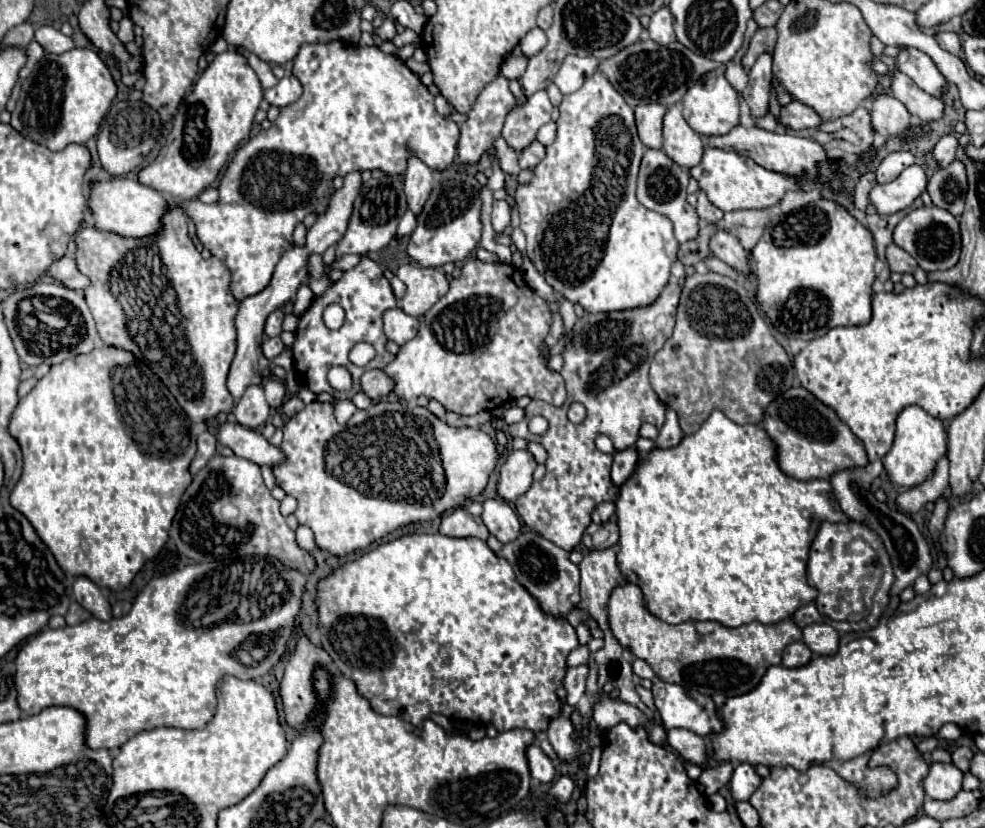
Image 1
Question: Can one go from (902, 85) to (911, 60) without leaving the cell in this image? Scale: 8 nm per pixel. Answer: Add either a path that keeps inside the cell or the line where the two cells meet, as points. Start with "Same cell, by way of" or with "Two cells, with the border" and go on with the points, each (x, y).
Two cells, with the border (898, 70), (902, 74), (906, 74), (908, 78), (911, 78), (918, 88), (927, 92), (930, 96), (942, 99)

